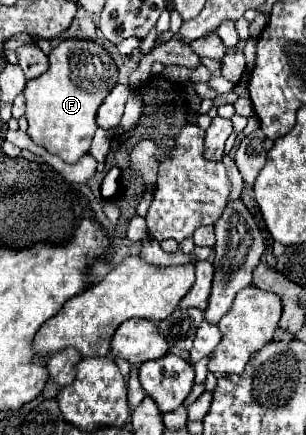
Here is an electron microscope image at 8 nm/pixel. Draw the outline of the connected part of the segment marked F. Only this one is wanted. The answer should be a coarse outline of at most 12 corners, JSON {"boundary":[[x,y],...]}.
{"boundary":[[67,39],[29,79],[27,135],[65,163],[89,153],[117,83],[105,49]]}

